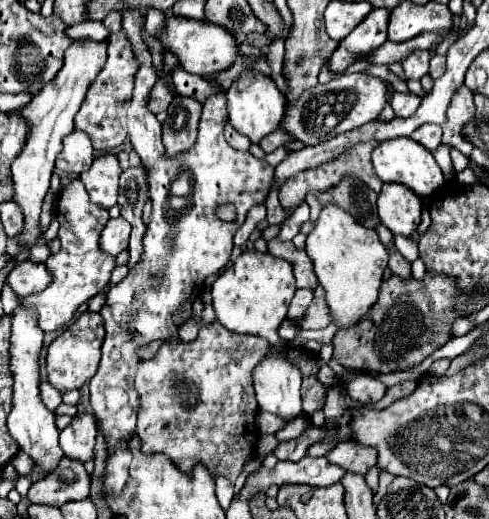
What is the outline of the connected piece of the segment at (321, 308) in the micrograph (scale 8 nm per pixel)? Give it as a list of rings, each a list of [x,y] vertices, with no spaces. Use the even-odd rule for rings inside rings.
[[[317,286],[315,288],[315,298],[309,304],[307,312],[303,314],[303,318],[299,322],[295,322],[301,330],[305,328],[327,328],[331,324],[331,314],[329,314],[329,306],[325,302],[325,294],[323,288]]]

